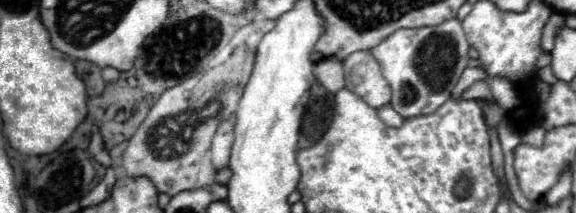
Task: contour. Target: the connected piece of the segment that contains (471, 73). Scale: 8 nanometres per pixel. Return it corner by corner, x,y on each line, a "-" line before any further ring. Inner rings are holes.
466,68
466,70
464,70
464,74
460,76
460,80
458,80
456,88
452,90
452,96
454,96
454,98
460,98
460,94
462,94
468,86
472,86
474,82
484,80
484,78
486,78
484,70
480,70
480,68

